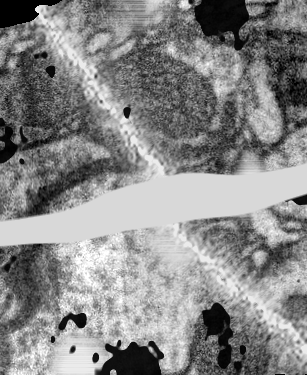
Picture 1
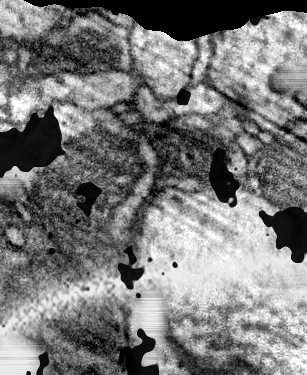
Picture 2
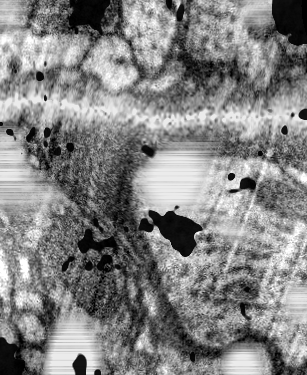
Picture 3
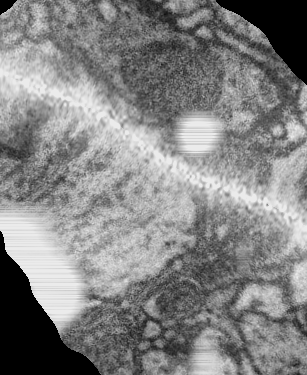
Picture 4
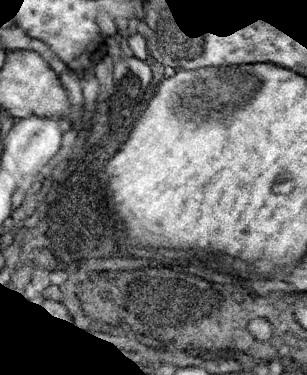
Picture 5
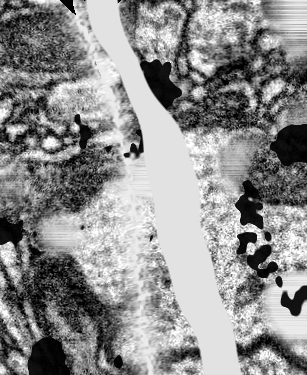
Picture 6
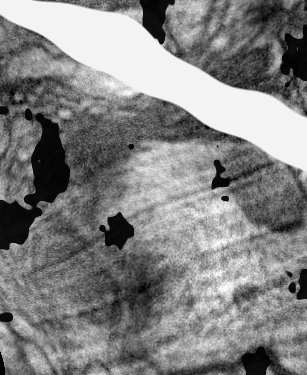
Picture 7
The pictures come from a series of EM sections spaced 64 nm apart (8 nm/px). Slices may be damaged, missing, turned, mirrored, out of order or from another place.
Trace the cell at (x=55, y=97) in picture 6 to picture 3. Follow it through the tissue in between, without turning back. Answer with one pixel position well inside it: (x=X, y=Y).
(x=112, y=59)

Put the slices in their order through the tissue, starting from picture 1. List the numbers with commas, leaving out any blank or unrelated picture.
1, 2, 4, 3, 5, 7, 6

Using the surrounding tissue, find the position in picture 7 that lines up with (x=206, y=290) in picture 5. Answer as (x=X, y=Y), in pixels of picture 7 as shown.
(x=106, y=303)

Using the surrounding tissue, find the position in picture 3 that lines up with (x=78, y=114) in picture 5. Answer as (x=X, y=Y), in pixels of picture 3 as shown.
(x=148, y=95)

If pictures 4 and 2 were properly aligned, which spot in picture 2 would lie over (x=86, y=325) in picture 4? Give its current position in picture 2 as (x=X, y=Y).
(x=299, y=191)

